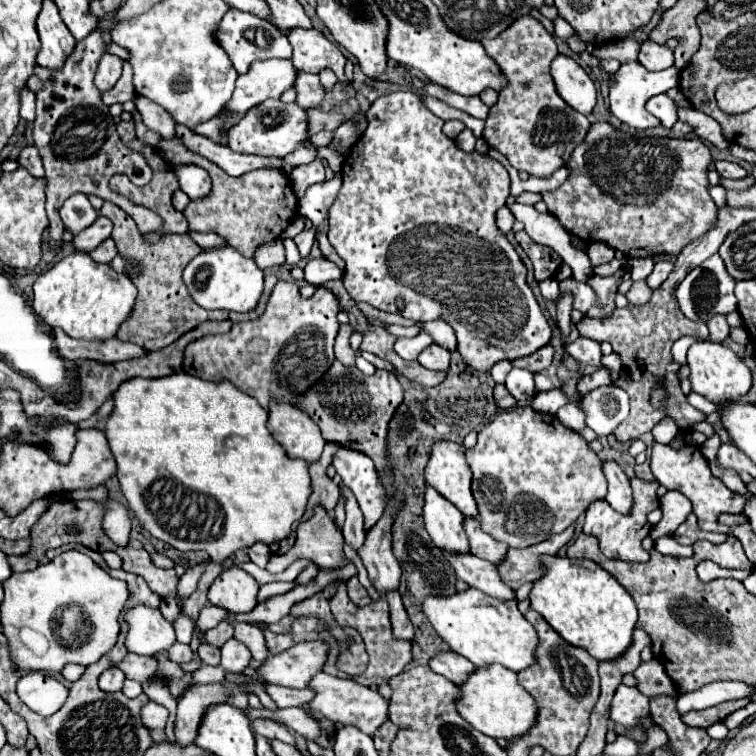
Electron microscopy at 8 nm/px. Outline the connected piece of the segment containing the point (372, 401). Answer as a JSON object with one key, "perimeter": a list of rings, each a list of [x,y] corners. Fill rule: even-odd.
{"perimeter":[[[334,362],[312,390],[300,400],[300,410],[308,410],[308,416],[322,430],[324,440],[338,442],[352,450],[368,454],[376,468],[384,472],[388,468],[386,462],[386,430],[388,418],[392,418],[392,410],[402,402],[404,390],[398,378],[388,370],[376,370],[374,376],[362,374],[358,368],[348,370],[340,362]]]}

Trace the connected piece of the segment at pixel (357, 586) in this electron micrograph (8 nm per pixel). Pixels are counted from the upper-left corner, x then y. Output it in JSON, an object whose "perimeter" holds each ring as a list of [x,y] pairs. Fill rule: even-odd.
{"perimeter":[[[352,576],[348,582],[348,596],[352,598],[352,602],[356,602],[356,606],[366,606],[366,604],[370,604],[370,596],[368,596],[368,592],[362,588],[362,584],[358,582],[358,578],[356,576]]]}

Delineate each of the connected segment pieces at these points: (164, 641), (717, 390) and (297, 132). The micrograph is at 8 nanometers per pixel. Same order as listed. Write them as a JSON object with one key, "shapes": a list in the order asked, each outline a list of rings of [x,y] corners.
{"shapes":[[[[138,604],[126,612],[126,622],[130,626],[126,648],[134,654],[152,656],[158,652],[166,652],[176,642],[174,628],[164,620],[160,610]]],[[[710,340],[694,342],[688,350],[688,368],[690,368],[688,380],[692,384],[692,390],[706,396],[714,404],[726,402],[728,398],[744,396],[752,384],[750,370],[742,362],[742,358],[738,358],[730,348],[726,348],[724,344],[718,344],[718,342],[710,342]]],[[[266,100],[260,106],[254,106],[252,110],[248,110],[240,118],[240,122],[234,124],[228,130],[226,144],[234,152],[282,158],[282,156],[290,154],[292,150],[296,150],[300,144],[304,144],[308,140],[306,126],[308,126],[306,112],[300,110],[300,106],[296,106],[294,102],[292,104],[284,104],[280,100]]]]}

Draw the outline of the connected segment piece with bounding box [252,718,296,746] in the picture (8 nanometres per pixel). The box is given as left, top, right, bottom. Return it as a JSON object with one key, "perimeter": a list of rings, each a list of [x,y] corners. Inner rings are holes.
{"perimeter":[[[256,718],[256,720],[252,720],[252,730],[254,730],[254,734],[260,734],[260,736],[264,736],[264,738],[268,738],[268,740],[278,738],[278,740],[282,740],[282,742],[288,742],[288,744],[294,744],[294,746],[296,746],[294,734],[292,734],[284,724],[276,722],[276,720]]]}

